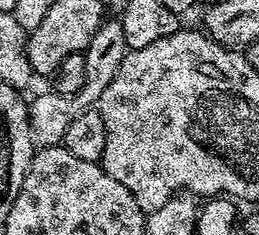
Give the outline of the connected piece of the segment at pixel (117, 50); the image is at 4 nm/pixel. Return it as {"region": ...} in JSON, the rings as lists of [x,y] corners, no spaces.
{"region":[[[108,17],[100,24],[98,33],[90,41],[88,48],[82,52],[86,61],[86,81],[82,89],[73,95],[63,95],[54,89],[44,91],[36,100],[31,100],[28,109],[28,118],[32,121],[32,133],[35,142],[40,147],[58,147],[61,146],[66,137],[66,128],[78,117],[78,113],[91,111],[97,106],[106,93],[106,85],[114,81],[114,73],[118,73],[118,65],[122,65],[124,52],[128,50],[126,37],[122,37],[122,25],[119,18]]]}

